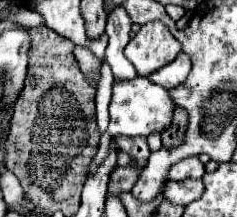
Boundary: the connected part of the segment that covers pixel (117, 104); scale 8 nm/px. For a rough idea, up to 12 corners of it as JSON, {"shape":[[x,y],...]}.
{"shape":[[149,78],[113,82],[111,122],[88,177],[115,134],[149,136],[171,124],[169,92]]}

